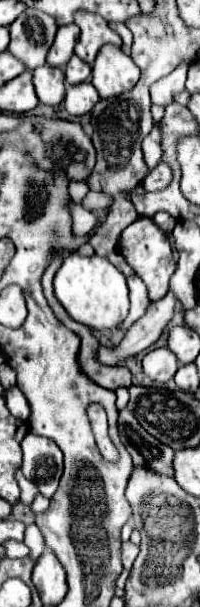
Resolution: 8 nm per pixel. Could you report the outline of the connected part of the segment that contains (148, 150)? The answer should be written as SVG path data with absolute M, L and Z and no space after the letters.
M153 129L145 141L143 141L143 155L145 155L145 163L153 169L161 157L163 157L163 149L161 149L161 133L159 129Z

